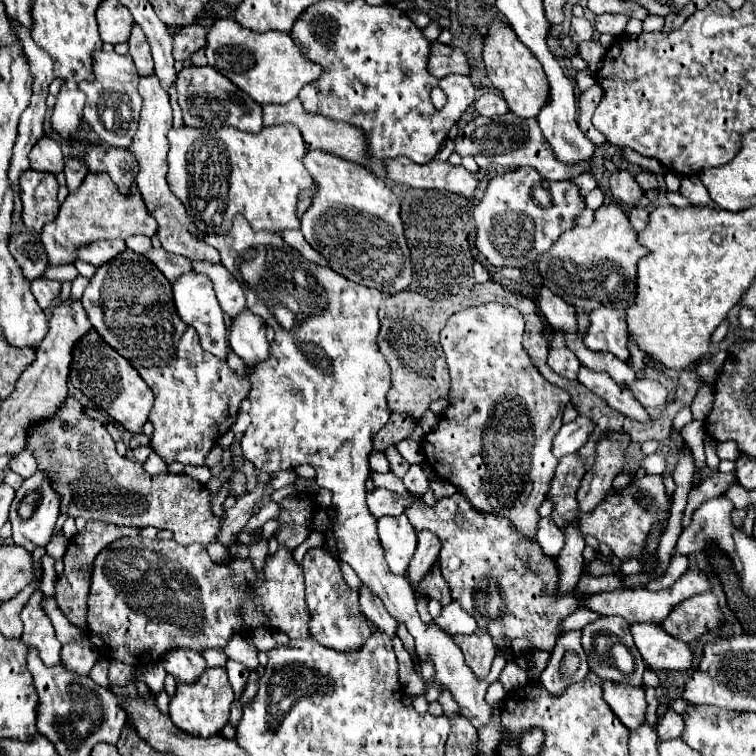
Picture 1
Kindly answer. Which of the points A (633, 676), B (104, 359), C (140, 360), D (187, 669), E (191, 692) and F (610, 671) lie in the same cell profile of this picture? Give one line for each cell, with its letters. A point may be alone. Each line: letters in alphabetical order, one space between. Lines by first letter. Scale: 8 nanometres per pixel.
A F
B
C
D
E

